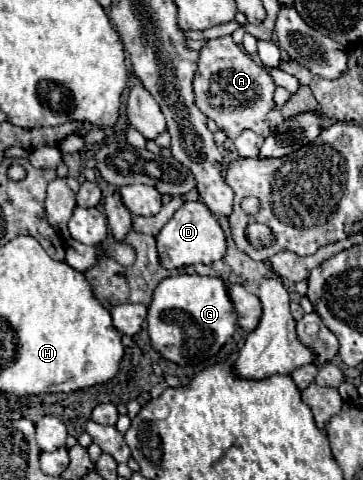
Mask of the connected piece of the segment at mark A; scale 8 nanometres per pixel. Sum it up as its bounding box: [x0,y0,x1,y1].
[194,35,274,139]

